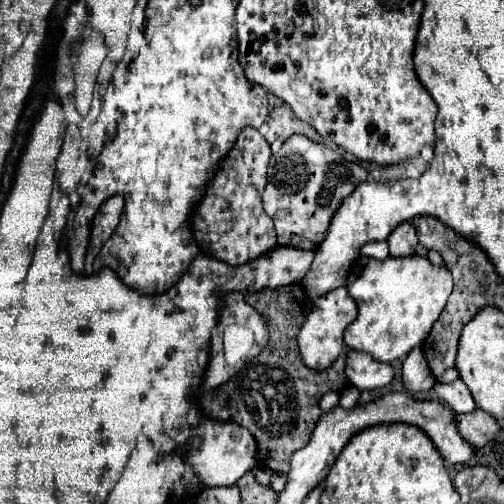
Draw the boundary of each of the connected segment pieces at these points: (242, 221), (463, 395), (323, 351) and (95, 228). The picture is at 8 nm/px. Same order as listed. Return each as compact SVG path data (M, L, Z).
M254 127L242 129L234 149L222 161L220 171L210 181L204 199L192 215L194 239L202 247L204 255L220 259L228 265L242 265L244 261L252 261L278 245L272 219L262 209L268 161L268 141Z
M456 379L452 383L436 383L434 391L442 401L446 401L458 415L460 413L470 413L476 409L476 403L472 399L470 389L462 379Z
M338 287L314 301L314 307L312 307L310 315L306 317L306 321L300 329L300 335L298 335L298 347L300 347L302 359L310 369L326 369L326 367L330 367L330 363L334 363L334 359L344 349L342 333L344 333L346 325L350 321L354 321L356 313L358 313L358 307L356 307L354 299L348 295L346 287Z
M114 195L110 197L100 211L96 213L94 221L92 221L92 235L90 235L90 245L88 245L88 259L94 259L98 255L98 251L102 249L102 245L110 239L110 235L114 233L114 229L118 227L120 215L124 209L124 199L122 195Z

